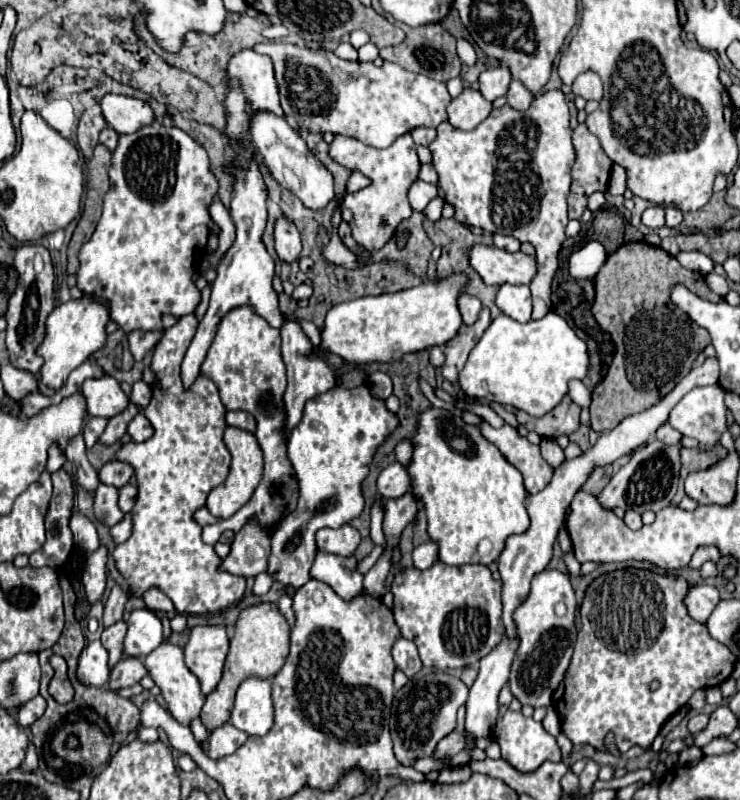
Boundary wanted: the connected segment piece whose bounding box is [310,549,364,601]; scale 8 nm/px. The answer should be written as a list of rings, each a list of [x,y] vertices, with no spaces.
[[[318,549],[310,575],[318,581],[328,583],[342,599],[348,601],[364,589],[362,573],[358,573],[356,563],[358,561],[354,557],[344,559],[340,555],[324,555],[324,551]]]

